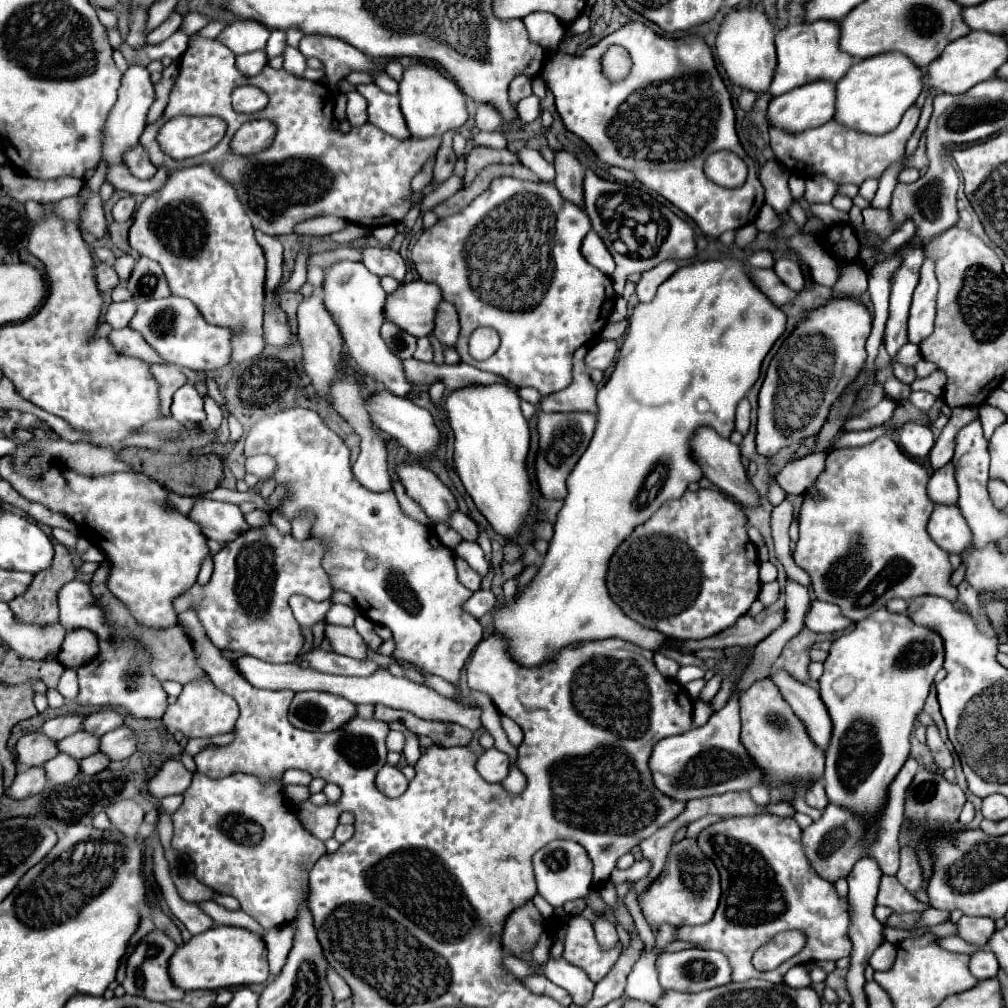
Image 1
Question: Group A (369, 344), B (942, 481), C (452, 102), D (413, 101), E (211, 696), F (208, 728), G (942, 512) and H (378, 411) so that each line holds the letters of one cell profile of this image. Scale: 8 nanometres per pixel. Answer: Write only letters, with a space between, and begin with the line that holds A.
A
B
C D
E F
G
H

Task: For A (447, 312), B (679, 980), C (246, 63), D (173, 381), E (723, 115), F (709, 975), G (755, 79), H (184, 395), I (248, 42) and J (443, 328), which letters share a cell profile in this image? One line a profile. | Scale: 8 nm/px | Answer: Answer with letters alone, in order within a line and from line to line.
A J
B F
C
D
E
G
H
I

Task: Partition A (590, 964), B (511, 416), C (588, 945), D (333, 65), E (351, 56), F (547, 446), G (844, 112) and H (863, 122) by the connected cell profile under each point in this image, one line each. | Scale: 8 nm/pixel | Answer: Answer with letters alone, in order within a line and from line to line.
A C
B
D E
F
G H

